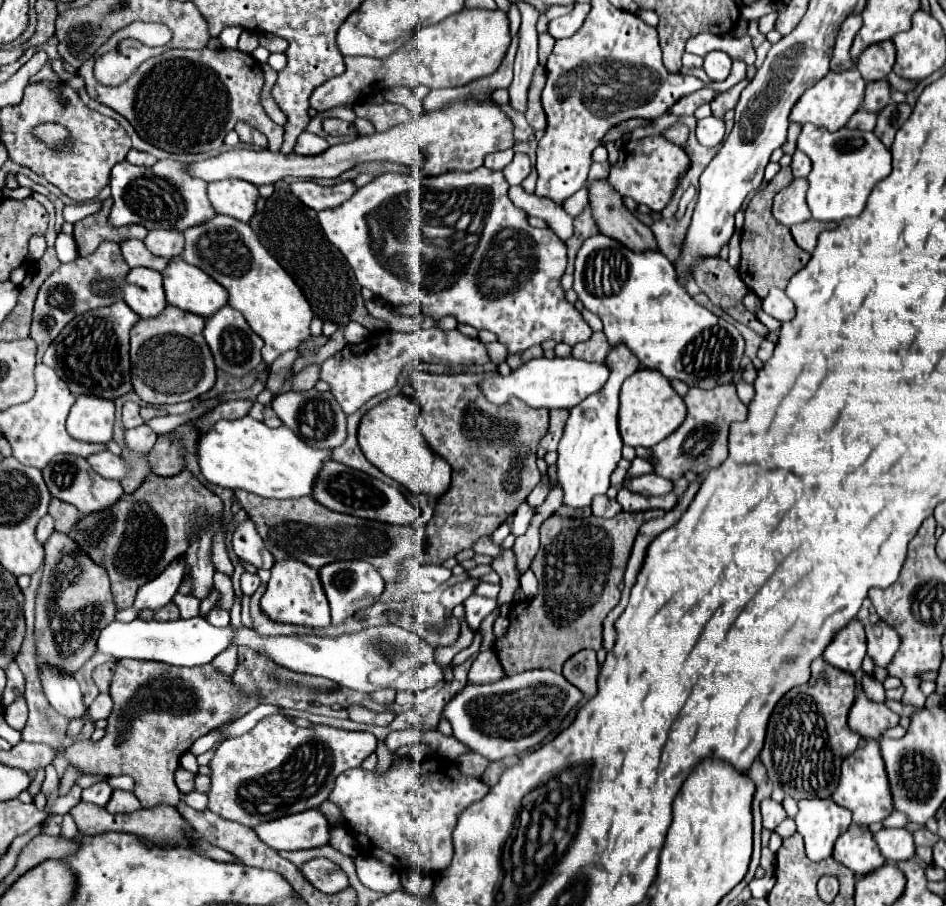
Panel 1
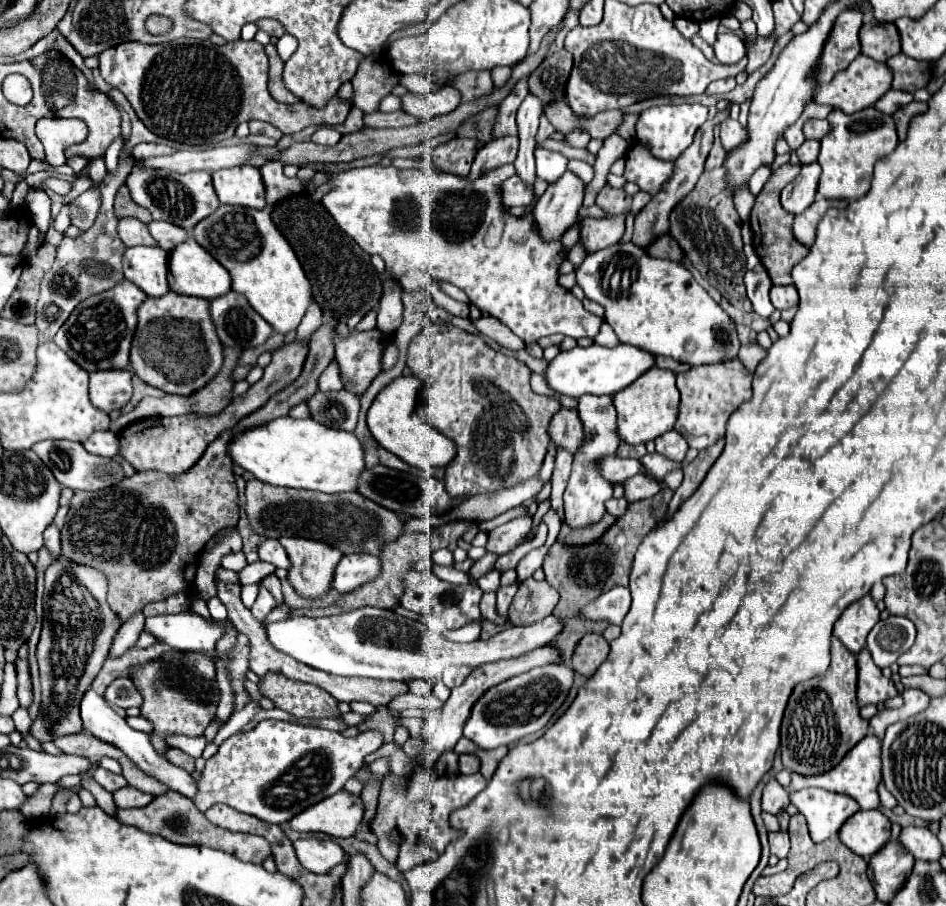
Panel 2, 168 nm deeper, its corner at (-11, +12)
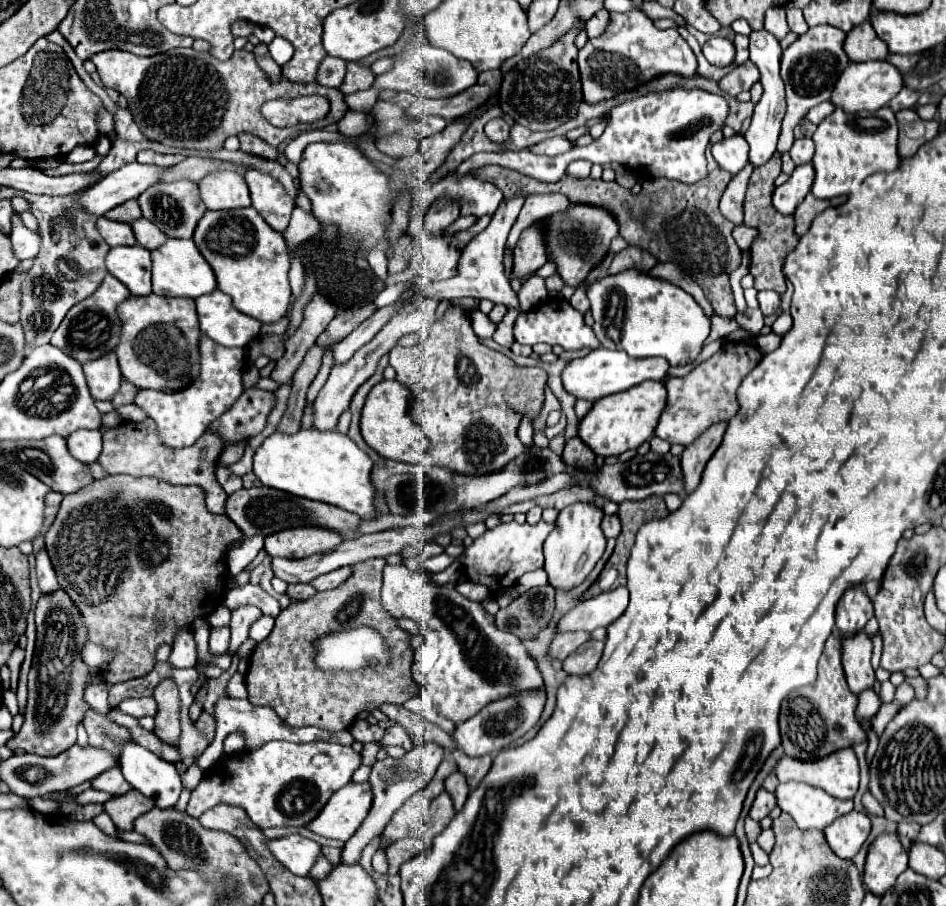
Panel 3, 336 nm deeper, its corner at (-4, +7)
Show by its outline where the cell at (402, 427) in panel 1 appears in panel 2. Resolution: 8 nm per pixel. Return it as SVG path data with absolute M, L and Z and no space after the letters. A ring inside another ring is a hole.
M397 377L391 381L373 401L373 405L367 411L367 425L373 433L375 441L389 449L391 453L397 453L401 461L419 467L427 471L429 467L445 467L449 465L449 459L453 459L453 441L449 437L441 435L441 431L433 429L433 425L421 421L421 417L415 411L415 397L421 389L421 381L417 377Z

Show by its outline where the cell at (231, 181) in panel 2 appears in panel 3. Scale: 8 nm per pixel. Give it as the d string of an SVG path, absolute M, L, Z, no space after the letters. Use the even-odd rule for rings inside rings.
M214 172L198 182L202 202L208 210L228 210L250 206L250 192L236 172Z

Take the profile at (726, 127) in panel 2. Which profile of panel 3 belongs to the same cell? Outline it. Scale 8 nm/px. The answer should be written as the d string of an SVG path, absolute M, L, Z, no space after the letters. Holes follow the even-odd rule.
M740 134L724 138L722 142L712 146L712 156L722 170L738 174L748 164L748 142Z

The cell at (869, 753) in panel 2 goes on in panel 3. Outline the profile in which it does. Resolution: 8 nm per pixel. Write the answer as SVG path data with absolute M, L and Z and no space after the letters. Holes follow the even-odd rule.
M852 748L846 750L838 750L834 754L828 754L826 758L820 758L818 762L796 762L796 758L790 758L788 754L782 754L780 760L774 766L774 774L778 776L780 782L806 782L810 786L822 788L828 794L836 796L836 798L854 798L856 790L858 790L858 780L860 780L860 770L858 770L858 760Z

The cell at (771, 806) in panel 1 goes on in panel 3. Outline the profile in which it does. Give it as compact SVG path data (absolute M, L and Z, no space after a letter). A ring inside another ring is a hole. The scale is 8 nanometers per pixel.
M760 788L758 794L756 794L756 800L754 800L754 804L752 804L750 812L748 812L748 816L754 818L754 820L762 820L762 818L766 818L770 814L770 810L774 806L776 806L776 796L772 792Z

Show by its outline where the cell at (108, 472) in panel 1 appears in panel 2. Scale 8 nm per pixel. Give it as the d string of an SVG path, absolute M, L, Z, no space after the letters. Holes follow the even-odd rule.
M99 431L99 433L93 433L93 437L89 437L83 447L93 453L93 455L101 455L101 457L115 457L119 453L119 441L117 441L117 435L111 433L111 431Z

